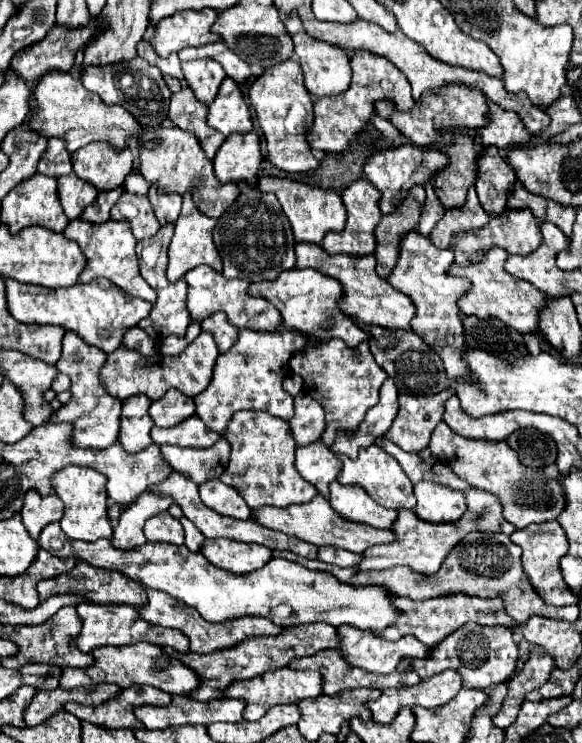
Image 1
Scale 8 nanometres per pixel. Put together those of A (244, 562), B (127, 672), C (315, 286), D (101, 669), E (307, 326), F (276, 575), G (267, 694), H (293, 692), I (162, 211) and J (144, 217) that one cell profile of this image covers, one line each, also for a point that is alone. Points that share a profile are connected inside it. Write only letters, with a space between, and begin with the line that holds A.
A
B D
C E
F
G H
I
J

